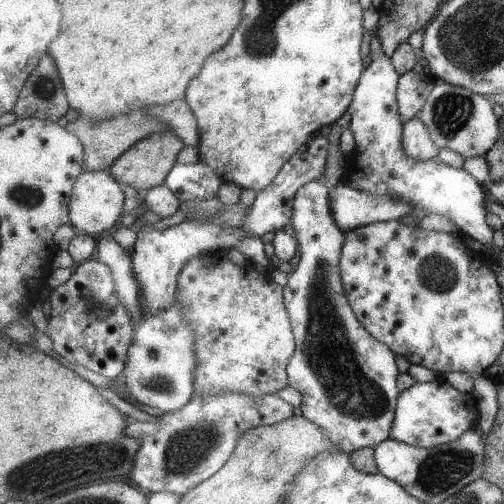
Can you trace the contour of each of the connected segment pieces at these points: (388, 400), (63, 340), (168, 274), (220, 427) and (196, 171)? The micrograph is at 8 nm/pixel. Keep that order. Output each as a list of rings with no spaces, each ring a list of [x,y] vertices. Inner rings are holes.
[[[318,179],[313,180],[305,184],[295,196],[294,199],[294,219],[293,228],[295,234],[297,234],[298,242],[300,243],[300,260],[297,268],[291,273],[290,279],[284,286],[284,302],[290,315],[290,320],[294,329],[294,336],[296,339],[296,350],[294,356],[291,358],[290,364],[288,365],[288,376],[290,380],[290,386],[295,388],[302,395],[302,415],[306,420],[316,423],[321,428],[325,429],[327,434],[330,436],[330,440],[336,447],[339,447],[344,452],[353,454],[355,451],[359,451],[364,447],[372,447],[376,449],[385,440],[390,439],[390,435],[396,420],[396,413],[398,408],[399,398],[402,396],[402,391],[399,389],[398,377],[400,376],[399,370],[397,370],[397,358],[396,353],[382,341],[379,341],[366,326],[358,320],[355,315],[353,308],[351,307],[349,297],[346,296],[346,290],[342,284],[341,274],[341,260],[342,260],[342,249],[346,242],[346,234],[337,225],[332,212],[332,202],[330,200],[330,188],[327,188],[324,180]]]
[[[92,258],[77,265],[65,284],[50,291],[52,304],[47,334],[53,340],[54,352],[69,363],[81,365],[98,375],[117,379],[126,368],[127,354],[134,342],[134,322],[117,294],[114,274],[110,267]]]
[[[132,187],[125,188],[125,213],[136,215],[136,222],[139,223],[138,238],[136,246],[132,250],[133,265],[137,281],[142,287],[142,296],[146,311],[152,315],[157,315],[160,311],[169,309],[176,304],[178,295],[179,276],[183,268],[193,259],[205,254],[210,254],[222,249],[236,249],[242,253],[247,261],[253,264],[259,272],[271,273],[275,270],[270,257],[266,252],[266,245],[259,237],[251,237],[242,225],[245,223],[249,208],[244,208],[241,204],[229,205],[226,210],[213,221],[189,219],[183,221],[178,226],[171,226],[165,230],[155,228],[149,222],[141,222],[145,212],[149,210],[146,204],[146,196],[141,196]]]
[[[226,391],[218,395],[197,393],[185,407],[169,409],[169,413],[165,413],[157,422],[134,420],[131,422],[126,434],[135,439],[142,439],[144,444],[139,450],[138,456],[135,457],[136,466],[129,480],[150,494],[170,491],[177,495],[185,495],[220,472],[223,466],[228,464],[237,449],[239,440],[248,431],[258,427],[269,427],[291,419],[295,410],[282,397],[273,393],[259,397],[236,391]]]
[[[205,162],[176,164],[164,183],[183,201],[211,199],[218,195],[223,178]]]

